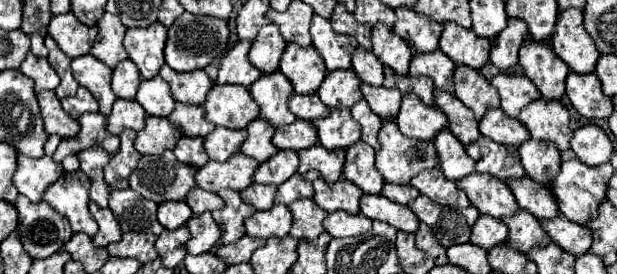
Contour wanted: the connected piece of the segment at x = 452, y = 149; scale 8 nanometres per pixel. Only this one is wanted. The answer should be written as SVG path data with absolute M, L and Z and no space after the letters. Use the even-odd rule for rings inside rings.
M444 129L442 133L436 135L434 139L438 159L440 159L440 169L446 179L450 181L462 181L474 171L472 159L466 155L464 145L448 131Z

